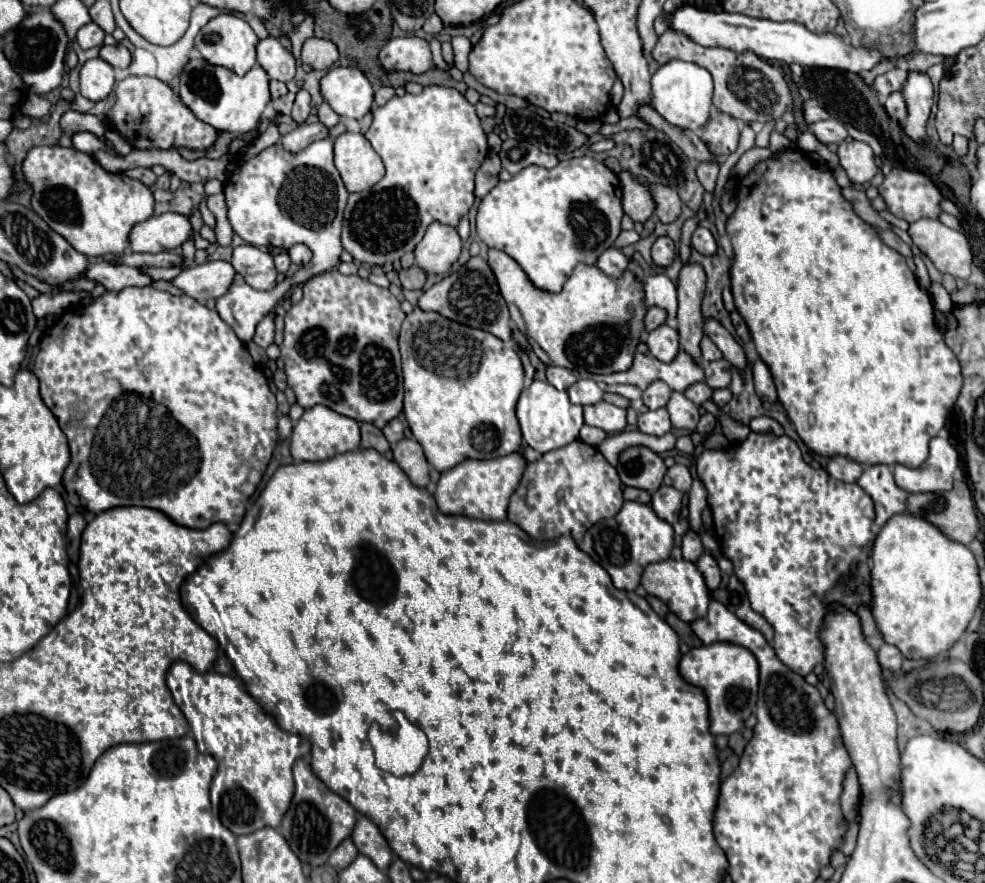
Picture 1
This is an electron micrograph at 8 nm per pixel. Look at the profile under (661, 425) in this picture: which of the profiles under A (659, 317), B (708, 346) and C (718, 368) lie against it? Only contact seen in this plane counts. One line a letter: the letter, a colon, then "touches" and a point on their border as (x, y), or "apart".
A: apart
B: apart
C: apart

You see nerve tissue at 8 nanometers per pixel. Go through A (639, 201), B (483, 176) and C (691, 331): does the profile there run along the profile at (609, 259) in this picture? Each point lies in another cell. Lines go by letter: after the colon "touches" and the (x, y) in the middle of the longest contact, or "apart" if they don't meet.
A: apart
B: apart
C: apart

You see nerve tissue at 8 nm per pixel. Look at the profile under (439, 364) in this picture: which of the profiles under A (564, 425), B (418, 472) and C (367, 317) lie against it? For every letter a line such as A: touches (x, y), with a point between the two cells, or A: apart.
A: touches (517, 416)
B: touches (423, 450)
C: touches (400, 363)

